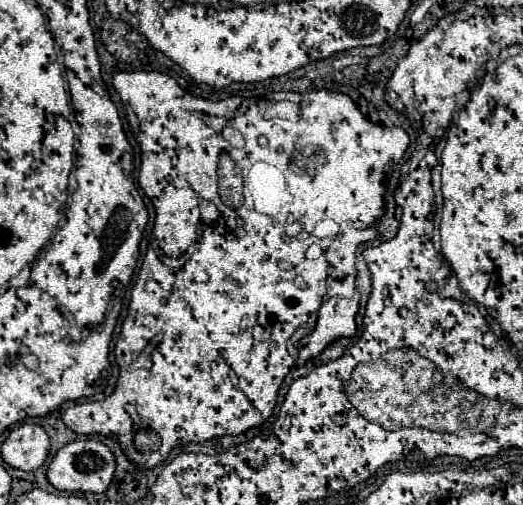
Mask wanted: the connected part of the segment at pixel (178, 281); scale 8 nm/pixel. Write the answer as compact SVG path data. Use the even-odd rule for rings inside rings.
M121 71L115 74L112 78L112 84L123 102L125 112L127 112L127 120L133 128L133 134L139 142L141 149L141 165L138 176L139 187L143 190L148 198L151 198L153 206L157 208L157 218L155 218L152 236L158 241L158 246L164 242L164 250L159 251L159 255L168 257L179 257L185 254L187 249L193 242L199 246L199 250L191 252L191 258L179 268L173 270L169 266L165 266L163 262L159 262L159 256L155 254L155 250L147 250L147 256L143 260L143 266L139 270L137 282L133 286L131 292L131 300L129 302L127 318L121 326L121 334L119 338L123 338L123 342L115 344L115 358L117 364L121 368L119 374L119 382L115 392L101 401L89 401L81 404L75 404L71 408L65 410L63 414L63 422L77 434L103 434L103 436L115 436L115 440L123 446L125 454L141 454L143 456L143 466L145 468L155 468L159 462L163 462L171 448L175 446L183 446L189 442L205 442L217 436L225 436L225 434L241 434L253 426L259 426L263 420L267 420L273 414L273 408L277 404L277 392L281 388L281 380L297 366L305 364L309 358L317 356L319 352L323 352L323 348L327 344L331 344L333 340L341 338L341 336L355 336L357 332L357 324L355 324L355 314L359 310L359 302L351 300L356 293L355 282L353 282L353 292L349 296L333 296L329 294L329 282L331 280L343 280L347 276L351 276L356 280L357 270L355 268L355 252L359 248L359 244L373 240L377 234L375 222L383 216L383 178L385 178L385 168L391 162L397 164L405 154L407 146L409 146L409 136L405 134L403 128L385 128L381 124L373 124L371 120L367 120L359 108L355 106L355 102L345 96L345 94L337 94L337 92L327 92L327 90L315 90L315 92L305 92L303 94L303 108L301 108L301 116L299 120L291 122L291 120L279 120L279 118L271 118L265 120L263 114L267 110L267 102L271 104L271 100L261 100L253 106L249 106L243 114L241 114L241 104L239 98L227 98L225 102L211 102L211 100L203 100L197 96L191 96L189 92L185 92L171 76L157 71ZM227 152L231 154L233 162L241 168L243 174L243 204L237 209L232 209L223 204L223 210L218 210L215 206L215 190L218 188L217 168L219 162L219 154ZM200 188L205 188L205 196L209 194L209 202L201 202L205 200L199 196ZM193 218L197 220L197 230L192 225ZM253 330L265 330L265 338L255 338L253 340Z

